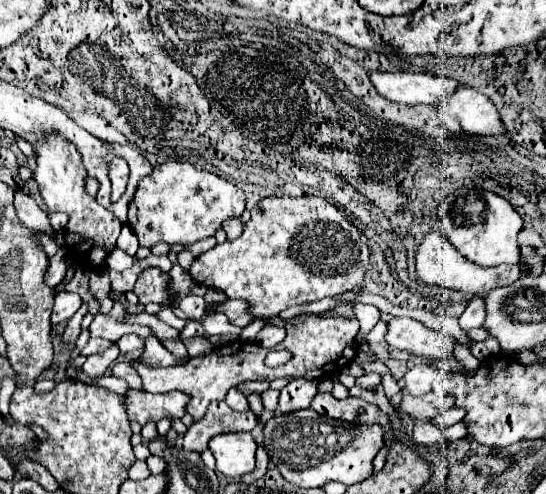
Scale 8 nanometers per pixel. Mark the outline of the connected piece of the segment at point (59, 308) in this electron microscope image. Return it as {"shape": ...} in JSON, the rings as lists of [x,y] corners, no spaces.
{"shape":[[[59,292],[55,296],[55,306],[53,306],[53,314],[51,314],[51,324],[59,324],[59,322],[67,322],[79,308],[81,308],[83,300],[79,294],[75,292]]]}

